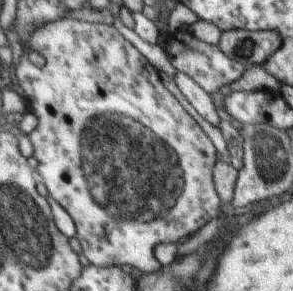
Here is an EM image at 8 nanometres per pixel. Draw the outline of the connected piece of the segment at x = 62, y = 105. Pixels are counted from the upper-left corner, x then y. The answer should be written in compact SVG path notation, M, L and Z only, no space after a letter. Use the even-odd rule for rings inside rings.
M73 18L59 19L41 28L38 28L30 38L28 47L23 45L23 56L17 67L17 77L24 96L31 106L29 112L35 114L38 118L36 129L29 134L29 138L34 146L34 156L39 162L38 174L42 186L49 191L49 197L59 201L75 219L78 226L78 240L83 246L83 253L93 265L99 265L103 268L127 266L130 264L139 268L147 274L155 274L163 270L163 263L157 258L156 248L160 244L171 243L174 245L185 244L191 236L197 236L205 224L210 220L217 220L217 217L223 216L225 212L225 203L217 194L217 188L213 180L213 169L216 160L220 157L215 146L207 137L203 129L199 126L201 120L177 100L173 95L176 89L159 69L139 52L139 48L129 42L113 24L91 23L88 21L77 20ZM39 51L48 60L42 67L36 65L32 60L30 53Z

